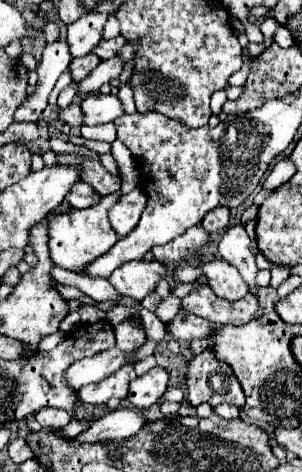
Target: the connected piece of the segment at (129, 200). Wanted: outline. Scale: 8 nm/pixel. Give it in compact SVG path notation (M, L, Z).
M137 187L131 193L121 195L119 201L109 209L109 221L119 237L125 237L131 229L135 229L145 205L147 195Z

